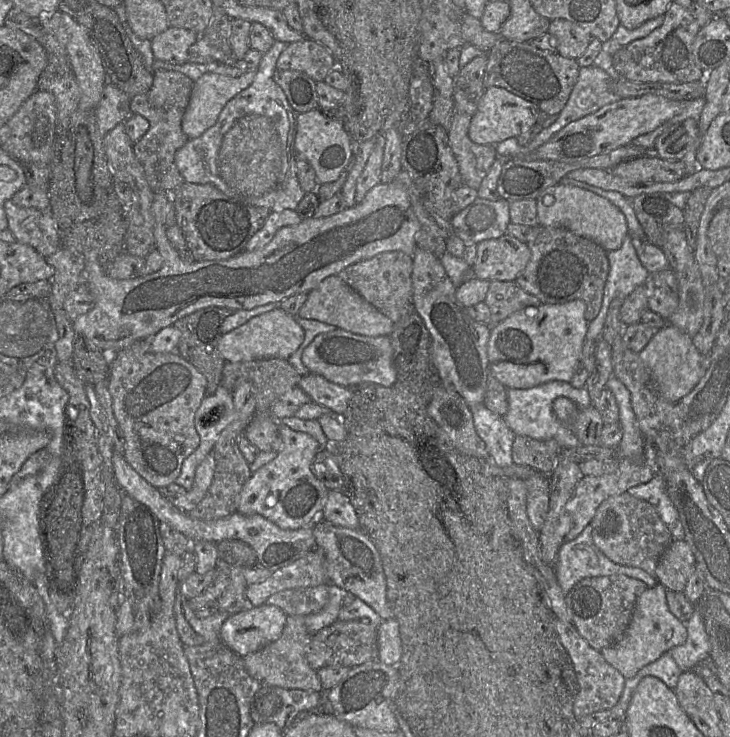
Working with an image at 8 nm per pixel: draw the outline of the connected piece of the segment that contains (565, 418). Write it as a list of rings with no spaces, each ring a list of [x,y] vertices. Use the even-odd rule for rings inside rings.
[[[558,397],[553,401],[552,408],[557,419],[572,429],[580,444],[599,444],[604,423],[593,405],[580,409],[569,398]]]

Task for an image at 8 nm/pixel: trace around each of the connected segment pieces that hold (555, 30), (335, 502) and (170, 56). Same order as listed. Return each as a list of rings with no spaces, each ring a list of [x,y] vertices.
[[[566,19],[552,20],[548,33],[557,40],[556,52],[573,59],[580,58],[594,38],[582,27]]]
[[[341,490],[328,491],[320,518],[336,526],[360,529],[356,511],[347,495]]]
[[[168,27],[151,40],[155,60],[171,64],[188,62],[188,50],[199,37],[200,35],[188,29]]]

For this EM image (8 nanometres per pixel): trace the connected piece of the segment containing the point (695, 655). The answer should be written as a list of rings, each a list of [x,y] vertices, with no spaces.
[[[695,608],[691,614],[686,628],[686,641],[668,651],[682,671],[693,670],[699,662],[709,657],[711,649],[704,620],[698,609]]]

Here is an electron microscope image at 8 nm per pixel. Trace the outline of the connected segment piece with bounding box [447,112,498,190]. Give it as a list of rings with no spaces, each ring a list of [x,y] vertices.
[[[455,112],[447,133],[458,163],[461,184],[478,190],[498,155],[494,146],[476,144],[470,140],[468,129],[471,120],[472,115]]]

